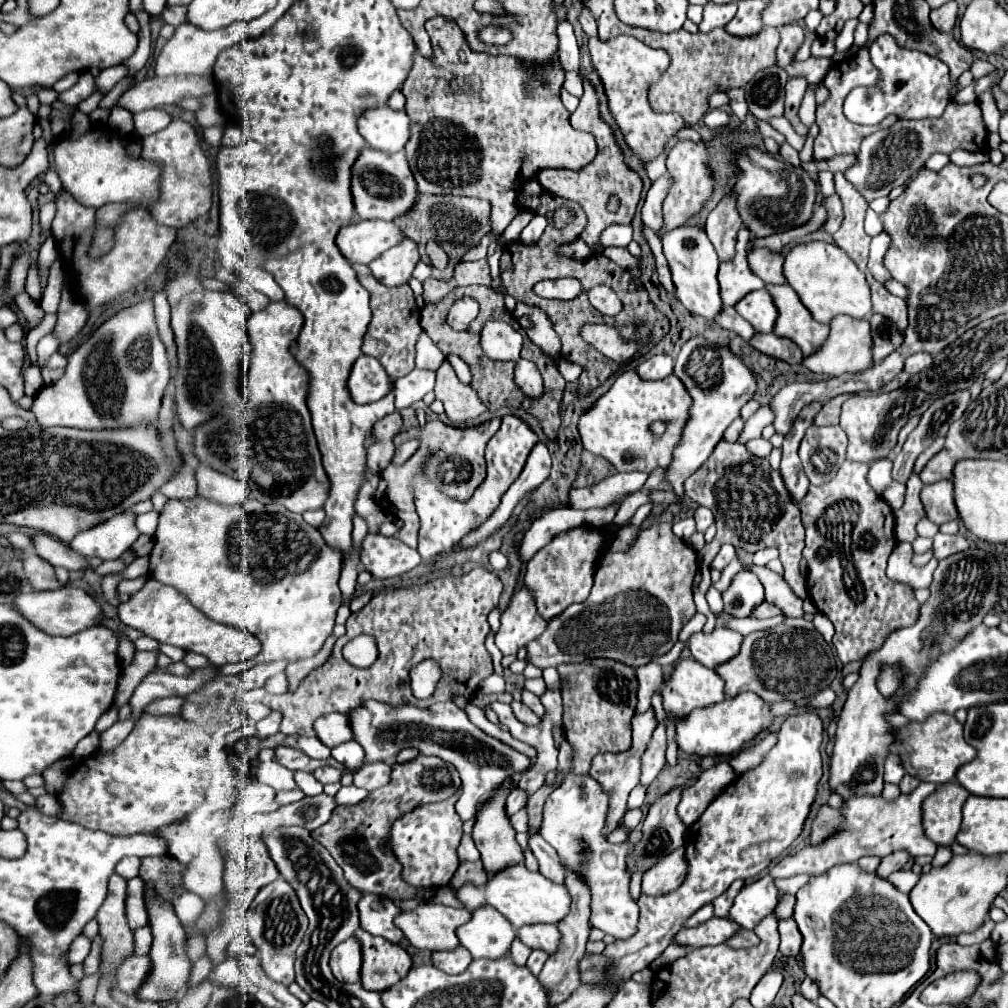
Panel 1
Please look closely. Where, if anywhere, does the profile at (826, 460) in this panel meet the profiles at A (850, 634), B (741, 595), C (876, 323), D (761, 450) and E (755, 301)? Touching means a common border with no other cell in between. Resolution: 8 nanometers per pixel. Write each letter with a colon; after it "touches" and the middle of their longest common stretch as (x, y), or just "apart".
A: touches (830, 478)
B: apart
C: apart
D: apart
E: apart

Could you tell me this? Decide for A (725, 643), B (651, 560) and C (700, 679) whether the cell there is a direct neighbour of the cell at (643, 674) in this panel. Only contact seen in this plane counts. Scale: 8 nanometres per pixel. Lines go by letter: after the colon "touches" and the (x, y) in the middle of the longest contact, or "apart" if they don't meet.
A: apart
B: touches (645, 664)
C: touches (662, 681)

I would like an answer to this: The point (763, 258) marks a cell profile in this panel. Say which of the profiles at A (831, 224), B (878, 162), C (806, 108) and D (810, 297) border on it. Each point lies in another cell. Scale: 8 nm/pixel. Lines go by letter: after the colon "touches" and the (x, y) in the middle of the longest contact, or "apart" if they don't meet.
A: apart
B: apart
C: apart
D: touches (782, 271)

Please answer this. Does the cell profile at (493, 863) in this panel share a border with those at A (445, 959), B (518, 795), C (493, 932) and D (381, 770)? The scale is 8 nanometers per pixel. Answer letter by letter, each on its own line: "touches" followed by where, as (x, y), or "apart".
A: apart
B: touches (505, 802)
C: apart
D: apart

